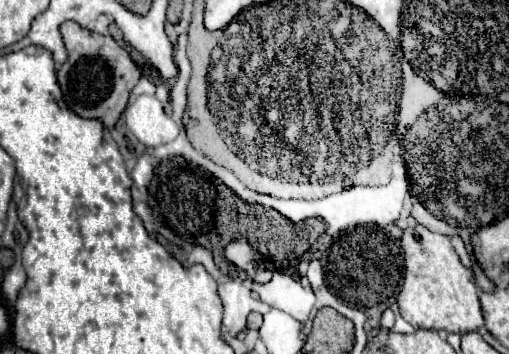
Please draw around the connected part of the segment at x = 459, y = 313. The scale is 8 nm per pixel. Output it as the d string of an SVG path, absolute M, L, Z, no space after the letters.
M416 224L404 230L400 243L404 254L403 284L398 294L402 318L414 328L424 330L446 330L452 334L478 332L484 326L484 318L478 288L472 280L474 274L460 262L458 254L452 250L450 238Z

